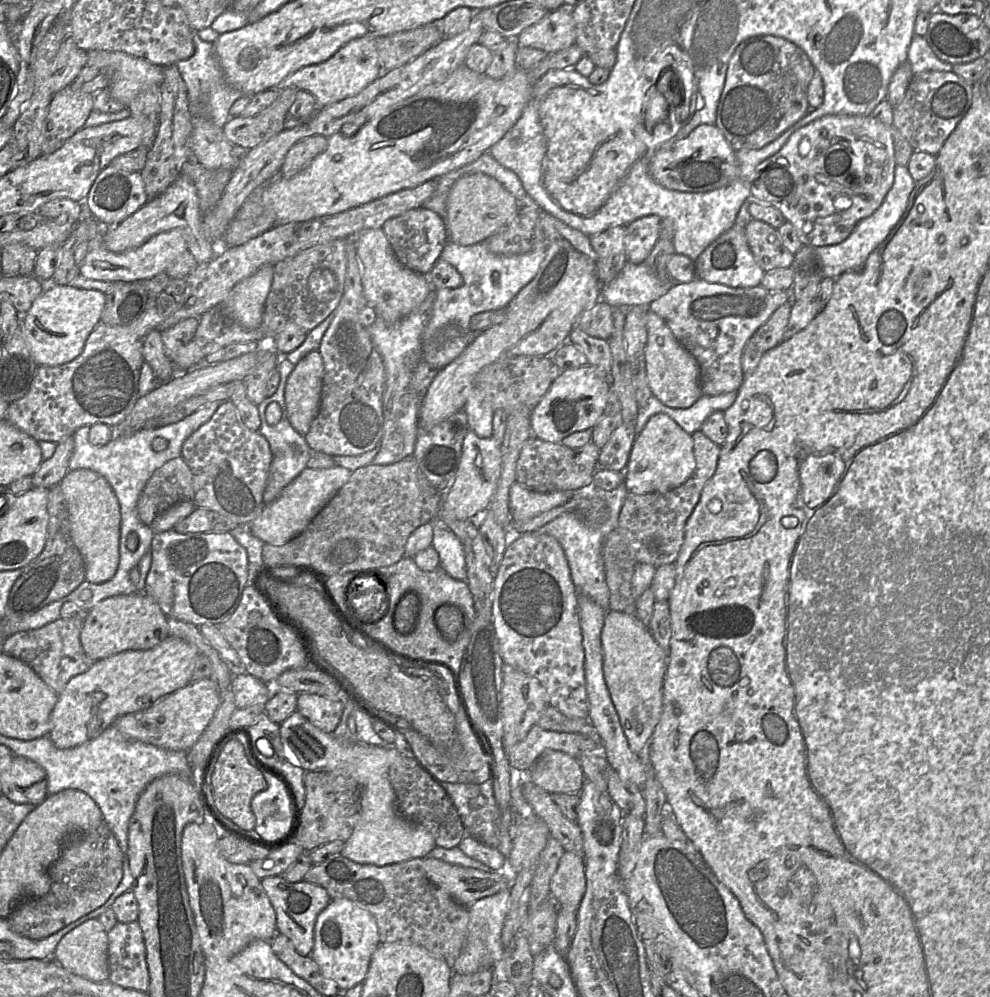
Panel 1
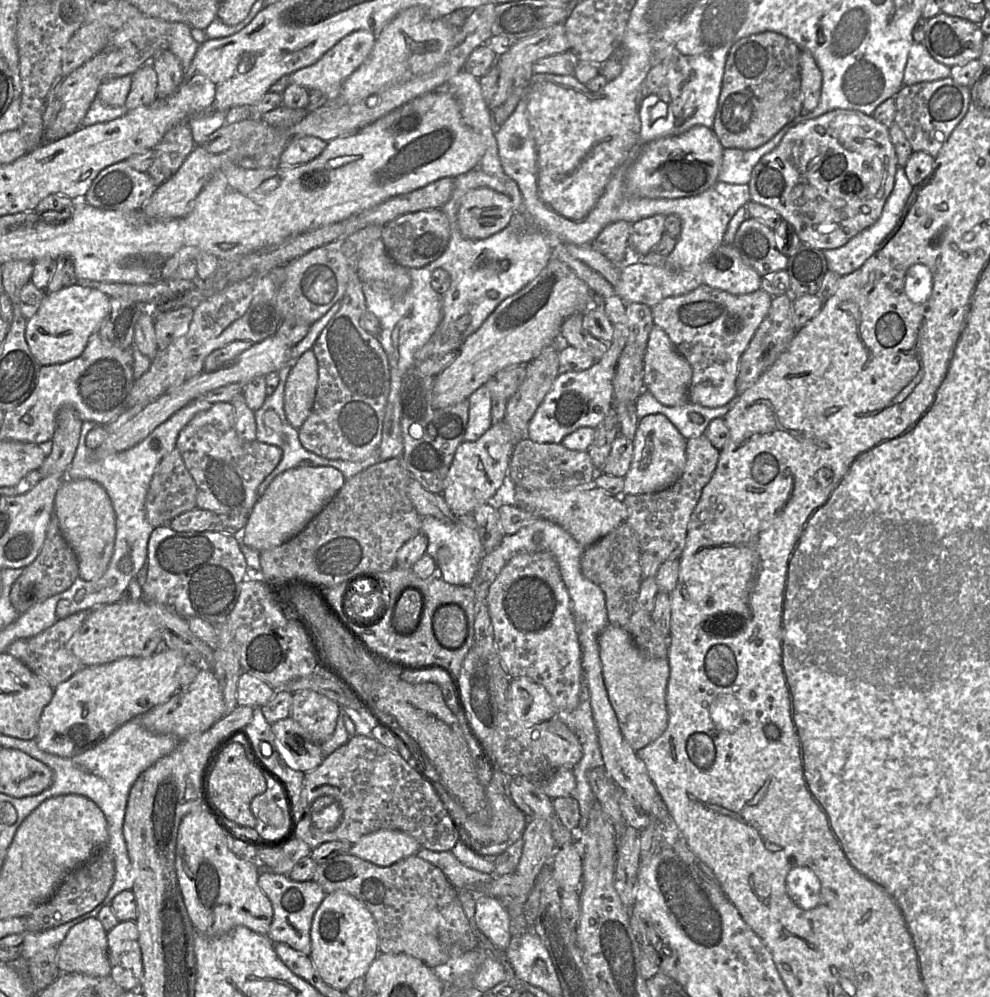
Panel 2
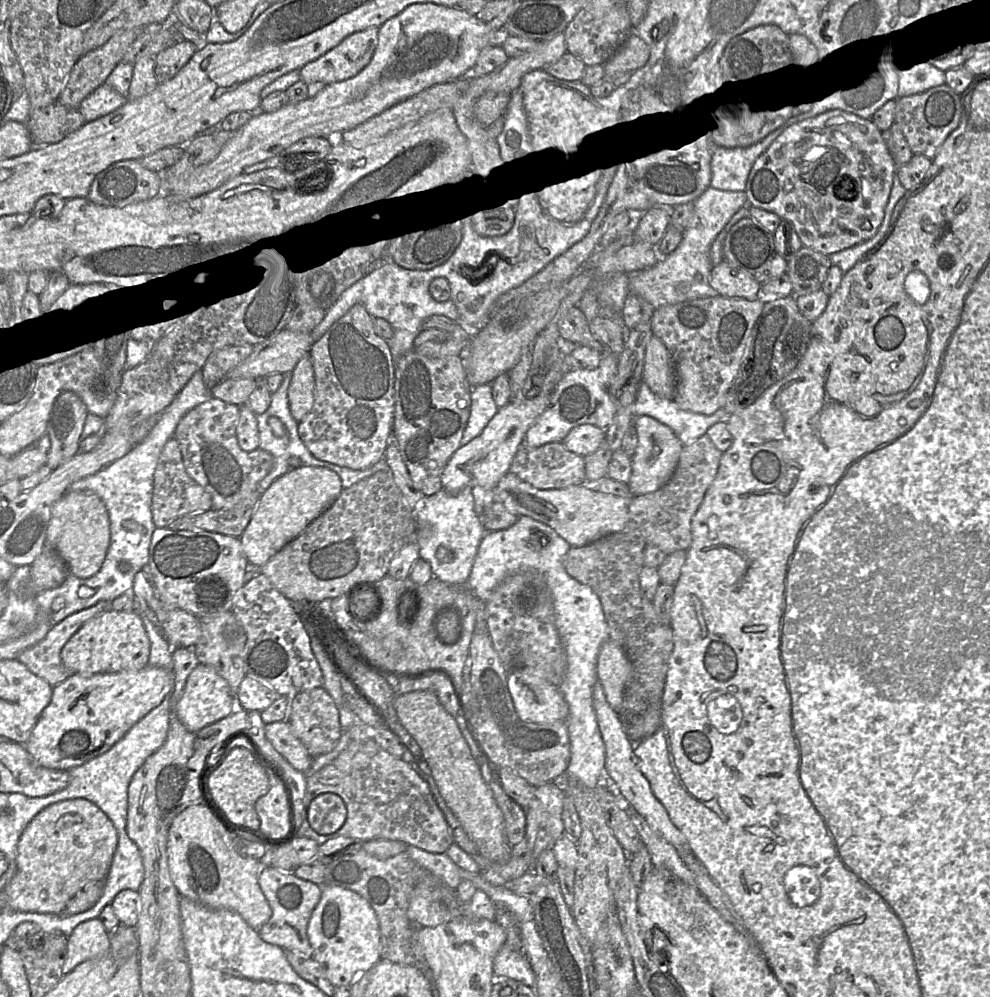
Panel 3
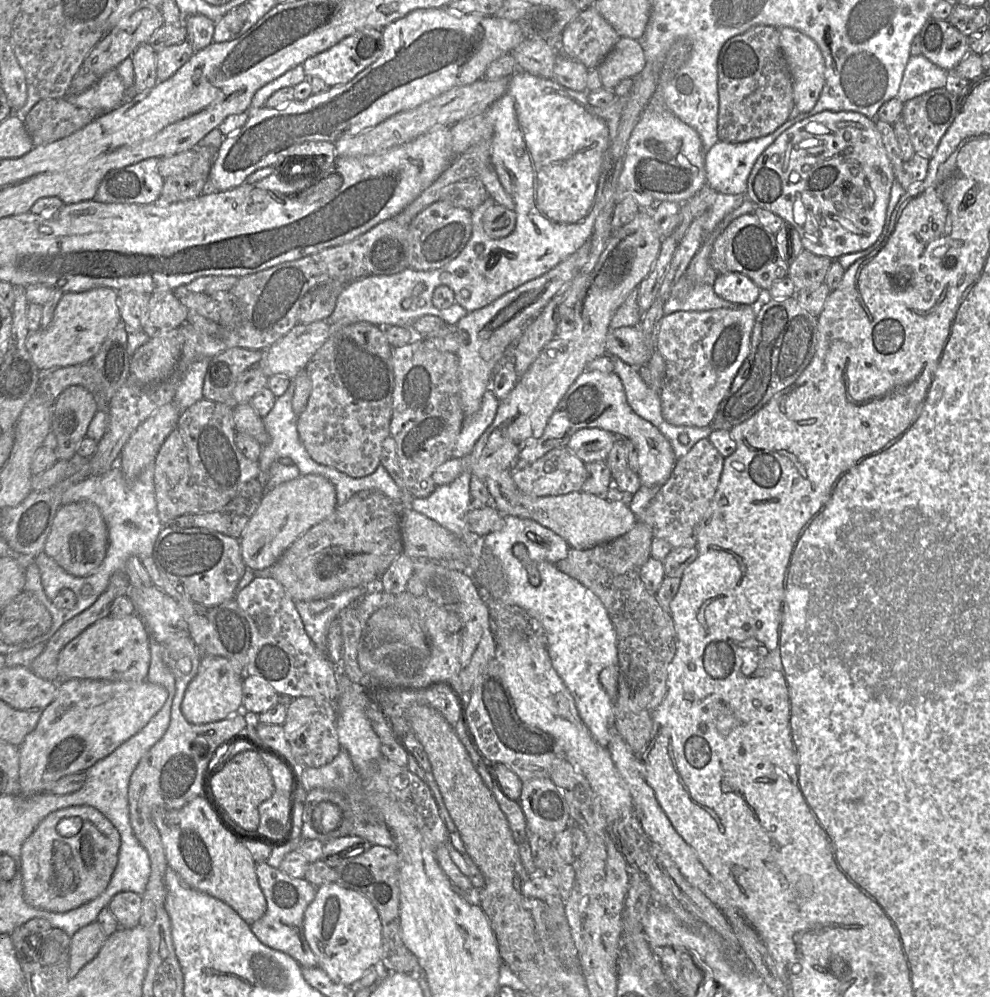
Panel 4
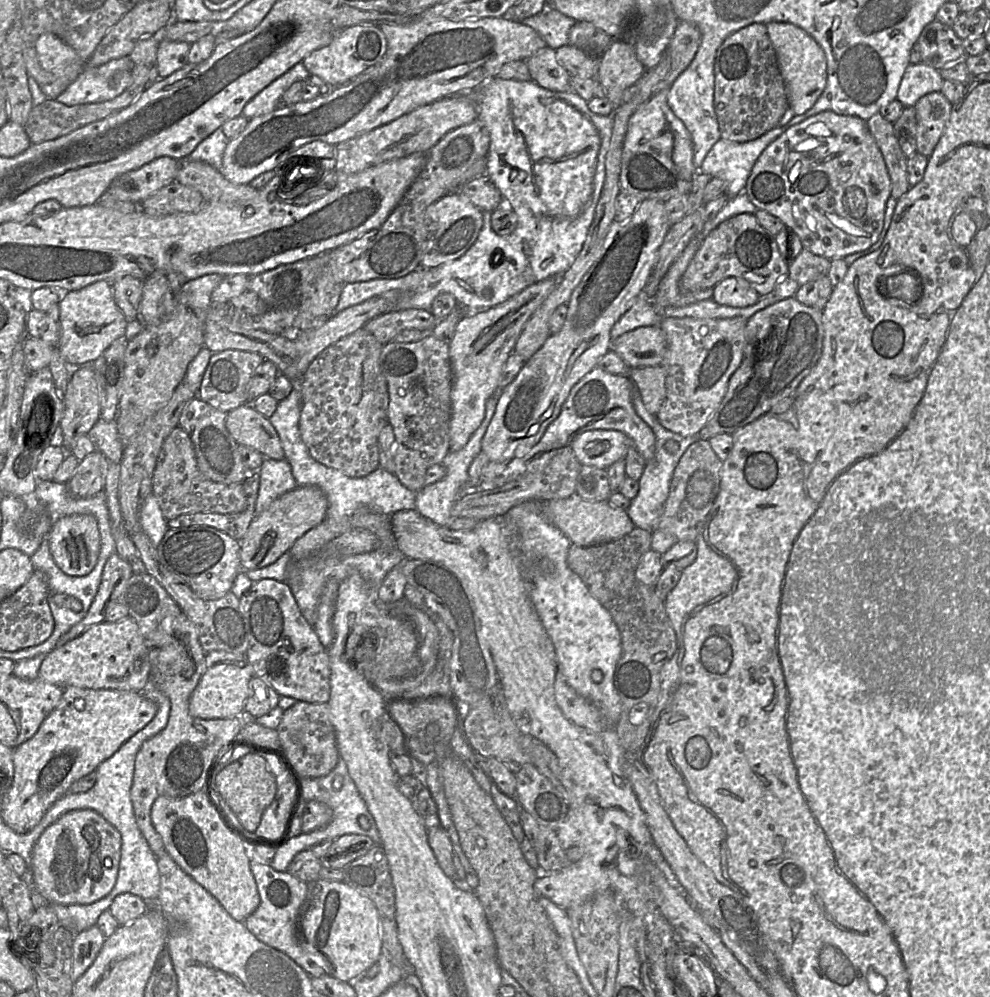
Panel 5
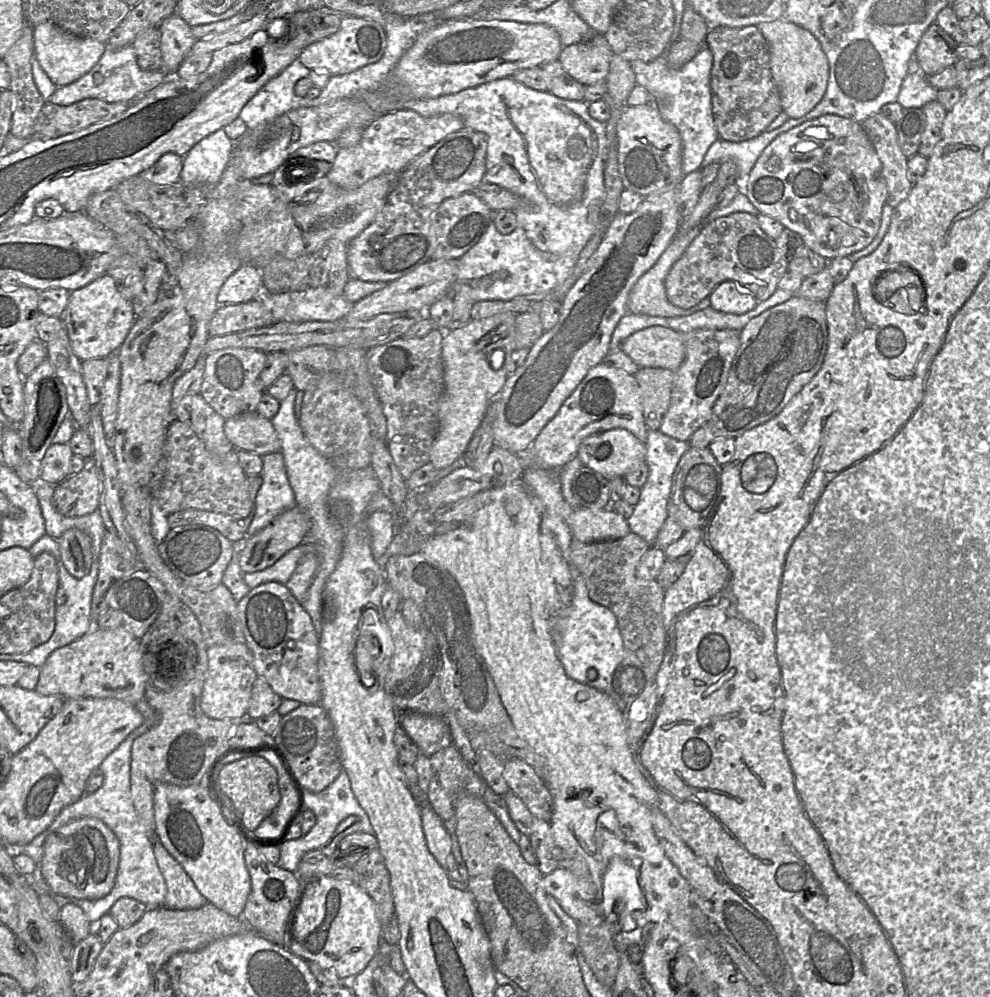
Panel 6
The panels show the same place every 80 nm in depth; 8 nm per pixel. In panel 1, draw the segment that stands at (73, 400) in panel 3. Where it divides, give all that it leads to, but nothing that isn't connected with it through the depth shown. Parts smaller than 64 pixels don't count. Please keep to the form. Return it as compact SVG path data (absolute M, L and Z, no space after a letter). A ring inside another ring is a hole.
M74 437L59 444L53 456L44 460L32 476L33 487L51 489L58 485L69 471L69 462L74 449Z

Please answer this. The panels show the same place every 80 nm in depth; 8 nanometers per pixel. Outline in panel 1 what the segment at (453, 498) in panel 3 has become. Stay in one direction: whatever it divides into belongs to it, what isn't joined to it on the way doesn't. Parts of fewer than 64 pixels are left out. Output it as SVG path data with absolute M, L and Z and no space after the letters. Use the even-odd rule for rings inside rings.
M440 518L430 520L433 525L432 546L439 556L439 567L457 580L466 580L465 552L456 534Z

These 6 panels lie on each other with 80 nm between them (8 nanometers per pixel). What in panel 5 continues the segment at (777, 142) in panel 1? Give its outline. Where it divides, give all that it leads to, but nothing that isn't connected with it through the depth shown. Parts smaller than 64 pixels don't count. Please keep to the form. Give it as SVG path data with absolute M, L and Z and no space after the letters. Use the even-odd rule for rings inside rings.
M806 112L802 115L795 115L785 125L777 126L767 131L762 136L747 142L734 142L731 140L719 139L704 158L699 170L710 175L712 178L718 177L722 179L726 186L725 194L728 197L735 197L744 191L752 167L763 150L788 128L804 121L805 119Z

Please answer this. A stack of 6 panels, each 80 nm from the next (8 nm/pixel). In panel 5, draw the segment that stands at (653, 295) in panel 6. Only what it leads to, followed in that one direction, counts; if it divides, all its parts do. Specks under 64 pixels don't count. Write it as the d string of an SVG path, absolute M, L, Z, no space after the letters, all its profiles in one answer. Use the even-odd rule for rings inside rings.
M696 234L670 266L653 298L653 304L657 311L660 309L662 312L662 309L669 306L683 307L713 297L714 291L685 293L681 292L679 288L679 281L683 273L704 239L705 238L698 237Z

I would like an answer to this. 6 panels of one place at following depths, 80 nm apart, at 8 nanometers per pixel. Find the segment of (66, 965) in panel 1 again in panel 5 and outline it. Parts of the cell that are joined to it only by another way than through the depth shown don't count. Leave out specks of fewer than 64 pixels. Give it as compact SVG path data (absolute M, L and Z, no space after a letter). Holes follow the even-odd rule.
M97 925L75 934L73 942L72 980L78 980L92 965L106 937Z

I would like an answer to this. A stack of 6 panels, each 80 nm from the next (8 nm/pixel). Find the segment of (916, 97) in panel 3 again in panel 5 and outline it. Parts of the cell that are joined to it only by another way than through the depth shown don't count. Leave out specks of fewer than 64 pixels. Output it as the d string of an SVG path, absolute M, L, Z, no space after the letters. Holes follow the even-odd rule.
M932 92L921 97L914 108L917 116L917 152L929 157L949 121L952 103L942 92Z

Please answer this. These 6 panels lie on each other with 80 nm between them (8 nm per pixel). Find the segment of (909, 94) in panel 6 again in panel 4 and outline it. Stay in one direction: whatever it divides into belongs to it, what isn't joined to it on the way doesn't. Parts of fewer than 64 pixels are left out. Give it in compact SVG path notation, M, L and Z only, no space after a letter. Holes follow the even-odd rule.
M922 54L908 60L897 97L903 103L931 90L945 87L947 72Z

